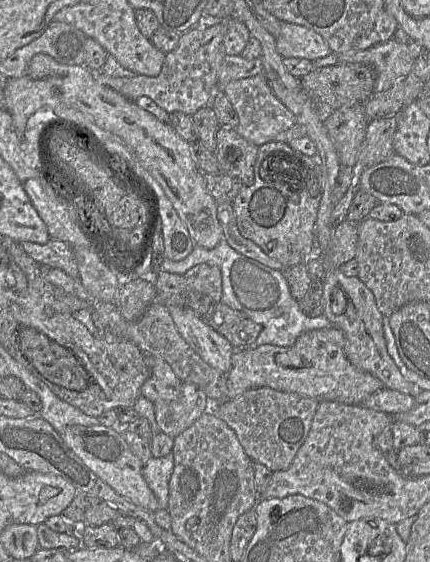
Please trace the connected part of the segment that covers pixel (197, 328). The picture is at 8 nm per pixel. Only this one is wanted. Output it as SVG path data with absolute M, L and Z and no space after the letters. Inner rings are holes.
M166 306L166 308L178 332L191 348L210 366L228 374L236 350L232 344L188 306Z

